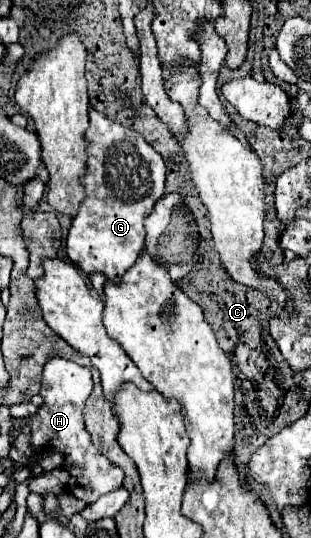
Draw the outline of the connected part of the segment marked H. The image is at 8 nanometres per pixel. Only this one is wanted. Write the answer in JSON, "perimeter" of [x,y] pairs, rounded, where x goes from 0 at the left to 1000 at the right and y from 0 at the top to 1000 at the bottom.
{"perimeter":[[[167,664],[161,671],[148,671],[135,693],[129,734],[141,738],[141,753],[122,760],[116,771],[77,779],[90,783],[90,790],[103,790],[103,827],[129,835],[180,831],[212,846],[206,872],[225,879],[219,913],[238,924],[264,928],[270,935],[296,935],[322,920],[379,909],[399,894],[399,875],[386,875],[386,868],[373,868],[347,849],[334,849],[302,831],[289,809],[270,797],[264,760],[289,727],[296,727],[296,697],[277,682],[257,682],[251,675],[199,664]]]}

